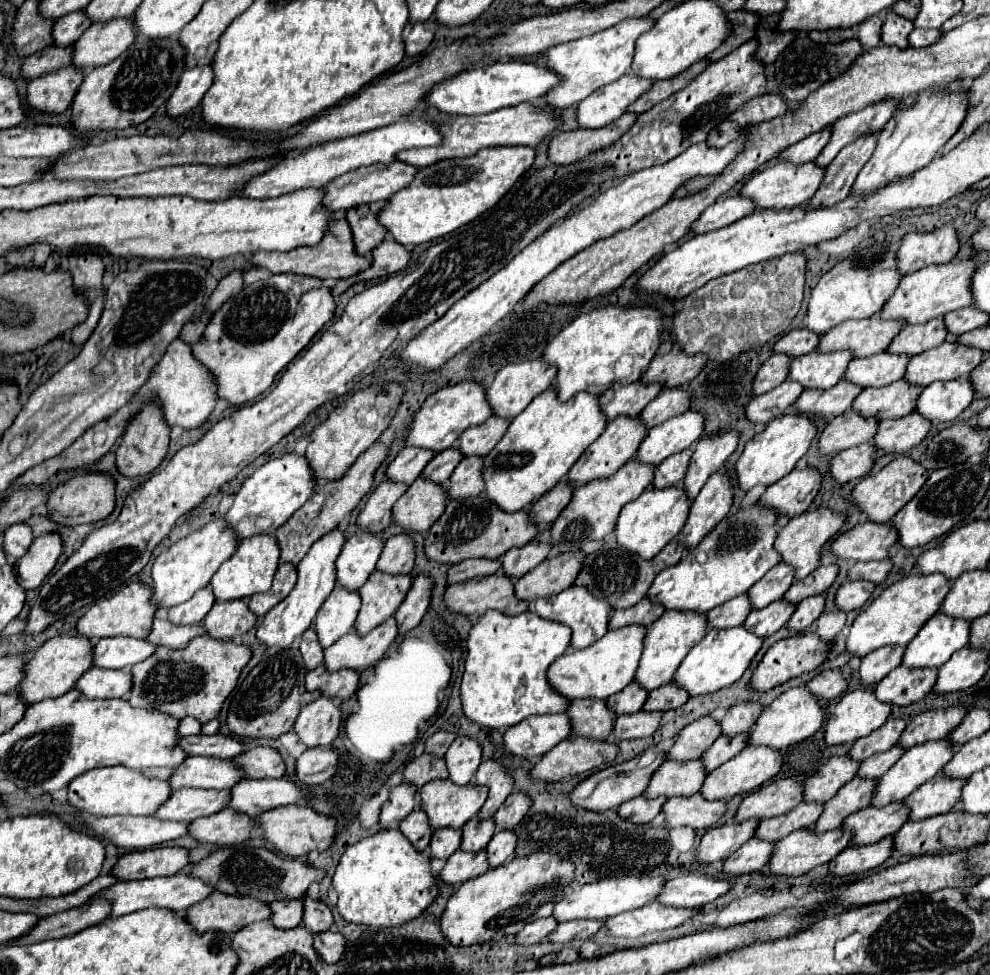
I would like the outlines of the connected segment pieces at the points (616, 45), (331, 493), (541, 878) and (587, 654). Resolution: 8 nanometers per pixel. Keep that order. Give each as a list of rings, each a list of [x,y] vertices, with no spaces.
[[[649,16],[627,18],[627,22],[619,22],[619,26],[611,26],[599,34],[571,40],[571,42],[565,42],[565,44],[559,44],[559,46],[553,46],[551,50],[547,50],[547,56],[549,56],[547,66],[563,78],[563,82],[559,86],[551,88],[549,94],[545,96],[547,106],[557,108],[557,110],[569,108],[573,104],[579,104],[593,90],[621,78],[631,68],[631,58],[635,56],[633,50],[635,50],[637,38],[643,32],[647,32],[653,24],[655,24],[655,20]]]
[[[373,444],[367,452],[363,452],[357,462],[345,472],[345,476],[337,482],[325,482],[321,486],[317,486],[317,490],[313,492],[313,496],[275,532],[275,540],[281,548],[281,558],[279,562],[291,562],[291,564],[299,564],[303,560],[303,556],[309,552],[309,548],[323,538],[325,534],[329,534],[331,530],[335,530],[345,516],[355,510],[355,506],[359,504],[359,500],[369,492],[371,484],[373,484],[373,472],[377,470],[377,466],[381,464],[381,460],[387,456],[387,446],[379,446]]]
[[[533,852],[525,858],[511,858],[505,864],[461,884],[441,914],[441,934],[453,946],[481,944],[497,934],[519,932],[529,918],[551,916],[553,904],[563,898],[563,888],[573,878],[573,864],[547,852]]]
[[[625,626],[619,630],[607,632],[599,642],[583,650],[567,650],[567,654],[559,656],[549,666],[547,682],[557,694],[565,696],[567,700],[579,700],[579,698],[607,700],[611,694],[617,694],[627,684],[631,684],[635,670],[639,666],[643,636],[645,636],[643,626]]]

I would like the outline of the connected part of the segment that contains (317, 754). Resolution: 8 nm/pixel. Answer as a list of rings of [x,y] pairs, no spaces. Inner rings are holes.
[[[309,748],[305,750],[295,764],[297,784],[301,786],[319,786],[335,774],[339,754],[331,748]]]

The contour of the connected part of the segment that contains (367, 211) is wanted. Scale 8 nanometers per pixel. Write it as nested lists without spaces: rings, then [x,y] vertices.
[[[371,202],[347,210],[347,222],[353,230],[355,250],[363,256],[369,256],[371,250],[387,236],[387,230],[383,230],[377,220],[379,210],[383,210],[383,206],[387,206],[387,202]]]

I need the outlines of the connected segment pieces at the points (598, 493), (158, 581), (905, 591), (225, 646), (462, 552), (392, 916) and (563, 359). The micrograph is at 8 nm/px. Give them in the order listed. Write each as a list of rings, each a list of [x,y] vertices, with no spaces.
[[[629,460],[613,476],[603,478],[603,480],[593,480],[589,484],[575,488],[571,502],[565,506],[565,510],[559,514],[559,518],[551,524],[551,546],[559,554],[563,554],[563,552],[581,550],[591,540],[603,540],[607,534],[611,534],[615,530],[619,510],[627,502],[639,498],[639,494],[651,484],[653,470],[655,470],[655,466],[645,466],[645,464]]]
[[[217,518],[207,526],[203,526],[201,530],[189,534],[187,538],[175,542],[171,548],[163,550],[151,566],[151,578],[153,578],[151,604],[155,604],[159,610],[169,610],[177,604],[187,602],[197,590],[205,588],[211,582],[213,574],[227,558],[231,558],[235,548],[237,548],[235,534],[223,522],[223,518]]]
[[[911,574],[889,588],[883,590],[881,596],[877,596],[867,610],[861,610],[859,616],[855,618],[851,632],[845,640],[847,652],[851,656],[863,658],[869,652],[881,648],[881,646],[907,646],[911,638],[921,630],[921,626],[939,610],[941,600],[949,592],[949,580],[943,578],[943,574]]]
[[[197,636],[181,650],[157,648],[155,654],[151,654],[151,658],[131,668],[133,686],[129,702],[131,706],[159,710],[161,714],[179,720],[191,716],[201,724],[209,722],[219,714],[225,698],[237,684],[241,668],[249,662],[249,658],[251,650],[247,646],[213,640],[209,636]]]
[[[483,494],[475,496],[475,498],[465,498],[465,500],[449,500],[445,506],[443,516],[431,526],[429,536],[425,538],[425,556],[433,562],[439,564],[459,564],[467,558],[487,558],[487,560],[497,560],[501,558],[507,550],[511,548],[521,548],[527,542],[531,542],[537,536],[537,526],[529,522],[527,510],[519,510],[519,512],[503,512],[499,510],[495,504],[491,504]]]
[[[381,830],[349,846],[333,874],[333,888],[339,896],[337,910],[347,922],[377,928],[401,926],[417,918],[437,896],[429,858],[417,852],[399,830]]]
[[[605,306],[599,310],[593,310],[589,314],[579,316],[573,320],[567,328],[563,328],[543,350],[543,362],[549,366],[557,368],[557,380],[555,380],[555,392],[559,402],[571,400],[577,392],[589,392],[593,396],[599,396],[607,386],[615,382],[615,362],[623,356],[629,354],[633,358],[633,376],[635,380],[641,376],[641,372],[649,366],[651,358],[655,356],[657,348],[661,344],[661,312],[653,308],[619,308],[619,306]]]

